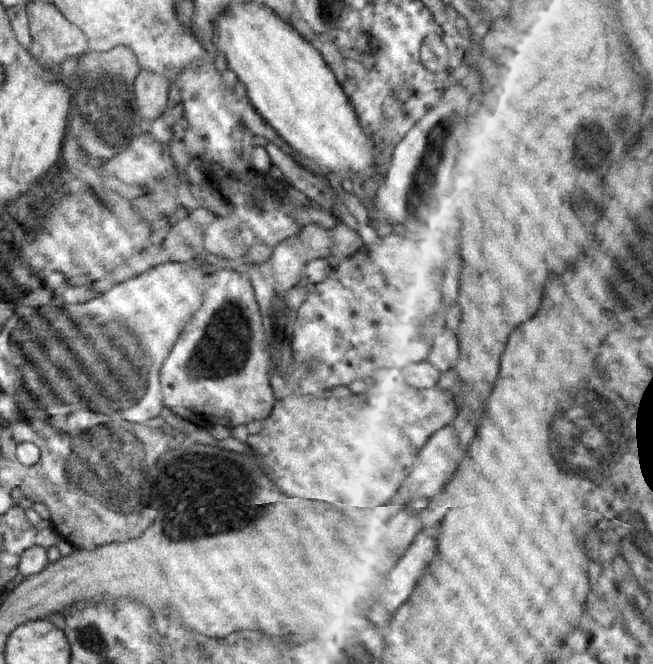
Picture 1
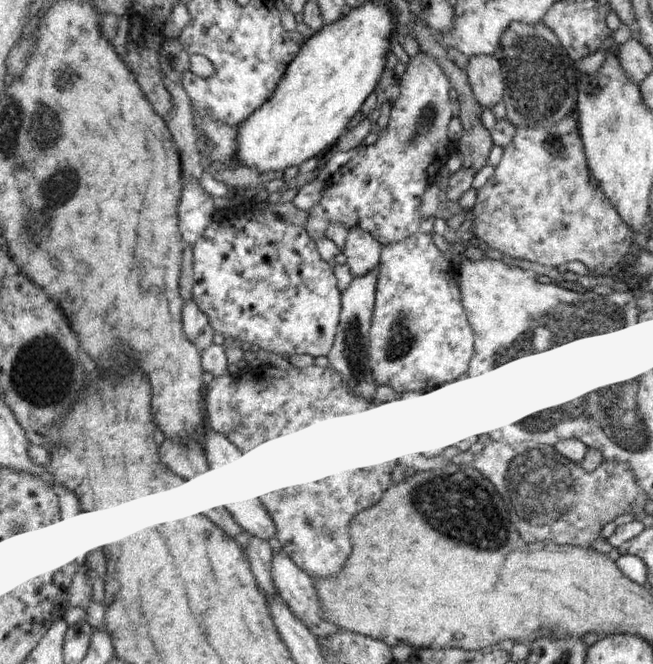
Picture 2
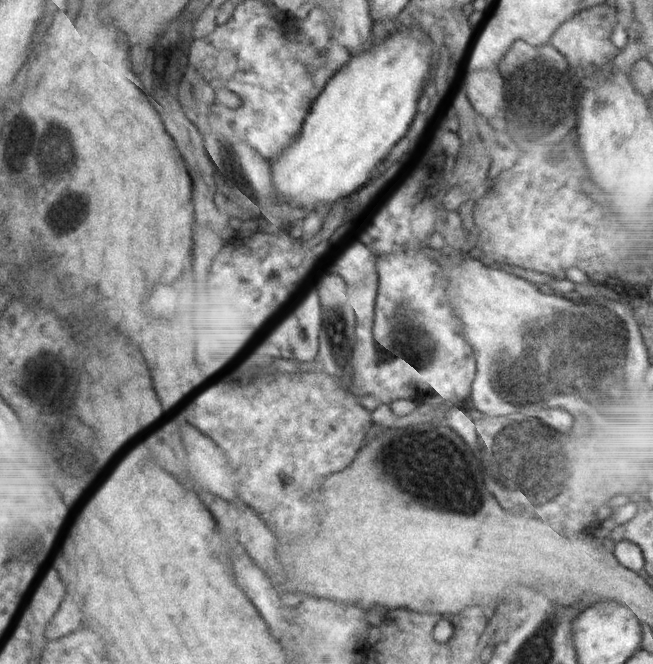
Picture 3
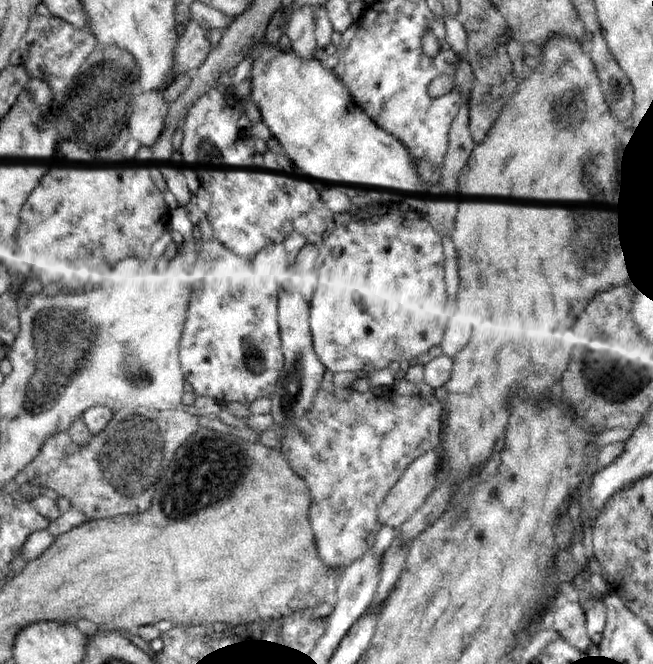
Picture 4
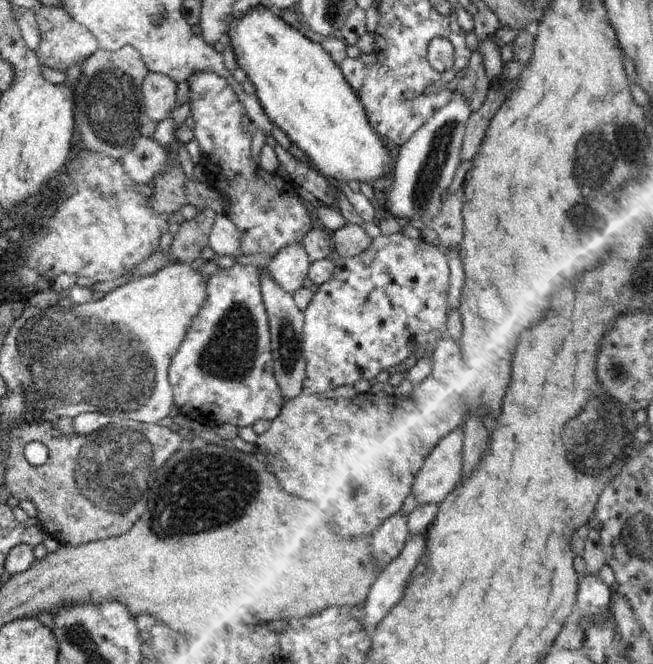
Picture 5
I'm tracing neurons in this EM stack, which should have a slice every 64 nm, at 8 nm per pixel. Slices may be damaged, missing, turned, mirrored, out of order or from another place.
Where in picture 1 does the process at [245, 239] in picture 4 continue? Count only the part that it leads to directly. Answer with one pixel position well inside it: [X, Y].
[262, 212]

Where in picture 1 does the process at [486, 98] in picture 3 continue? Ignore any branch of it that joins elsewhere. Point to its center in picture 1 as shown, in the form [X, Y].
[151, 89]

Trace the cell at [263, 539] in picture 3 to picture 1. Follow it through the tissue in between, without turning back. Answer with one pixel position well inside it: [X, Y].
[402, 528]

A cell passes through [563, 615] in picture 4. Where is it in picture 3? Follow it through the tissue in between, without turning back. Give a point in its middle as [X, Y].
[67, 620]

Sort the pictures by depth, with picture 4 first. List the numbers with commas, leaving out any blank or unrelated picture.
4, 2, 3, 5, 1

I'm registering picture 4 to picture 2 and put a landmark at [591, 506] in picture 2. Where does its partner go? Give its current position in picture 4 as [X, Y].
[78, 477]

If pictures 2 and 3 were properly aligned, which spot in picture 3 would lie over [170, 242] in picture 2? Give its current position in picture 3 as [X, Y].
[184, 266]

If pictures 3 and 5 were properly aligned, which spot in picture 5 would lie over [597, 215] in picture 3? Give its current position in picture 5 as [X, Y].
[46, 222]

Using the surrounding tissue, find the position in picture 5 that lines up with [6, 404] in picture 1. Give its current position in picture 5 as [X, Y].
[14, 404]

